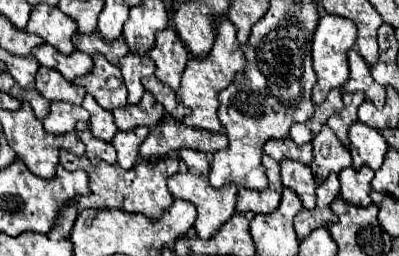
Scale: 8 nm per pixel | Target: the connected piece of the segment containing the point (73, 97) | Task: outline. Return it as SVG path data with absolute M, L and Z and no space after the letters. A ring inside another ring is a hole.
M41 66L35 76L35 88L47 98L47 100L65 100L71 104L81 104L85 90L81 86L75 86L73 82L67 82L57 70L47 70Z

